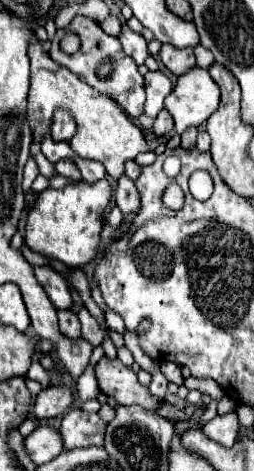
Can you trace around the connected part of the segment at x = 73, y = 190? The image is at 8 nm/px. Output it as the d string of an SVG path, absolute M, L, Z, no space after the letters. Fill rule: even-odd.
M102 179L98 183L72 183L64 189L46 189L40 193L34 209L26 217L26 245L40 255L50 255L66 267L84 267L98 255L102 213L112 201L112 185Z

